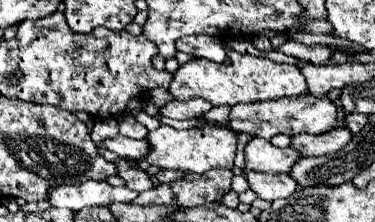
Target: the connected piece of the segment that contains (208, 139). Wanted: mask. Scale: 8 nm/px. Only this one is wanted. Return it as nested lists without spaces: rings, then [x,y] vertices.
[[[161,124],[155,132],[149,132],[147,136],[151,144],[151,154],[147,156],[147,162],[153,166],[169,168],[169,170],[181,170],[181,172],[195,172],[203,174],[211,168],[233,168],[235,150],[237,150],[237,132],[231,128],[215,128],[205,126],[203,130],[175,130],[171,126]]]

